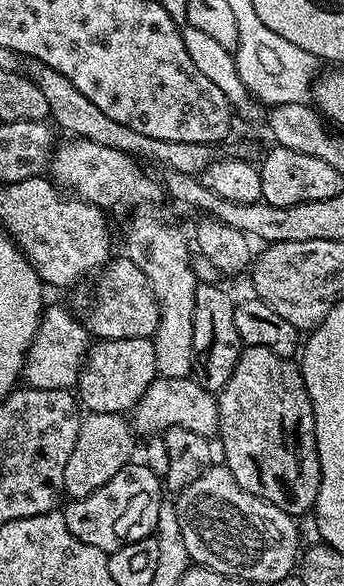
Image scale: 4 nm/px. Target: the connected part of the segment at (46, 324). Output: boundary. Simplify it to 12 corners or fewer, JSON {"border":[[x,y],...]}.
{"border":[[46,305],[23,382],[77,385],[91,335],[65,306]]}

